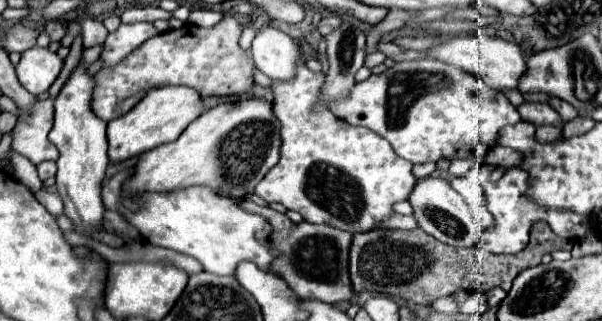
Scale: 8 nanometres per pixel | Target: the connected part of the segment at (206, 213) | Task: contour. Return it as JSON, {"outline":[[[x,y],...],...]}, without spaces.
{"outline":[[[132,169],[116,173],[102,187],[102,201],[106,209],[120,211],[152,245],[168,247],[178,253],[198,259],[204,271],[214,275],[232,275],[240,261],[252,261],[264,271],[274,259],[274,249],[268,243],[270,225],[260,215],[252,215],[240,209],[240,205],[228,197],[214,193],[208,187],[188,187],[172,193],[144,193],[140,209],[136,213],[122,207],[120,187]]]}

